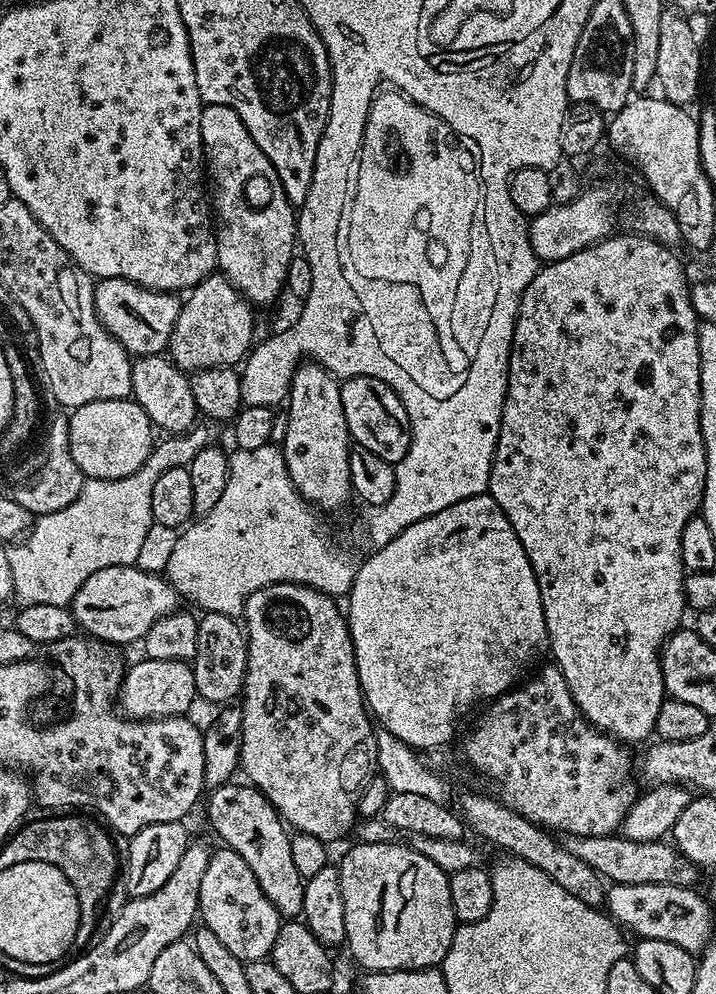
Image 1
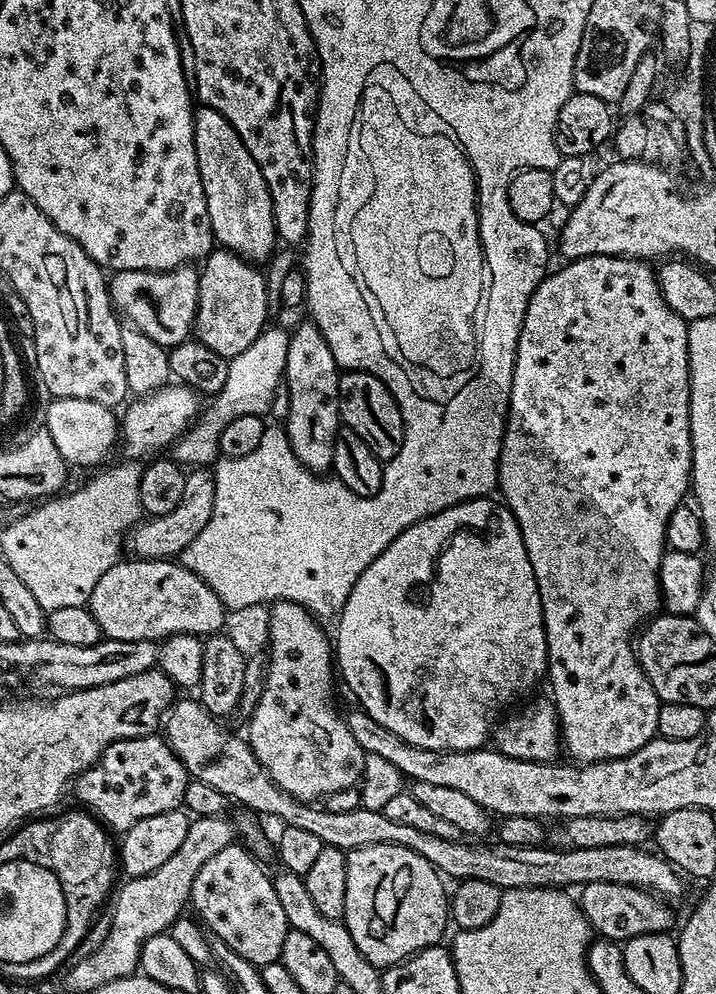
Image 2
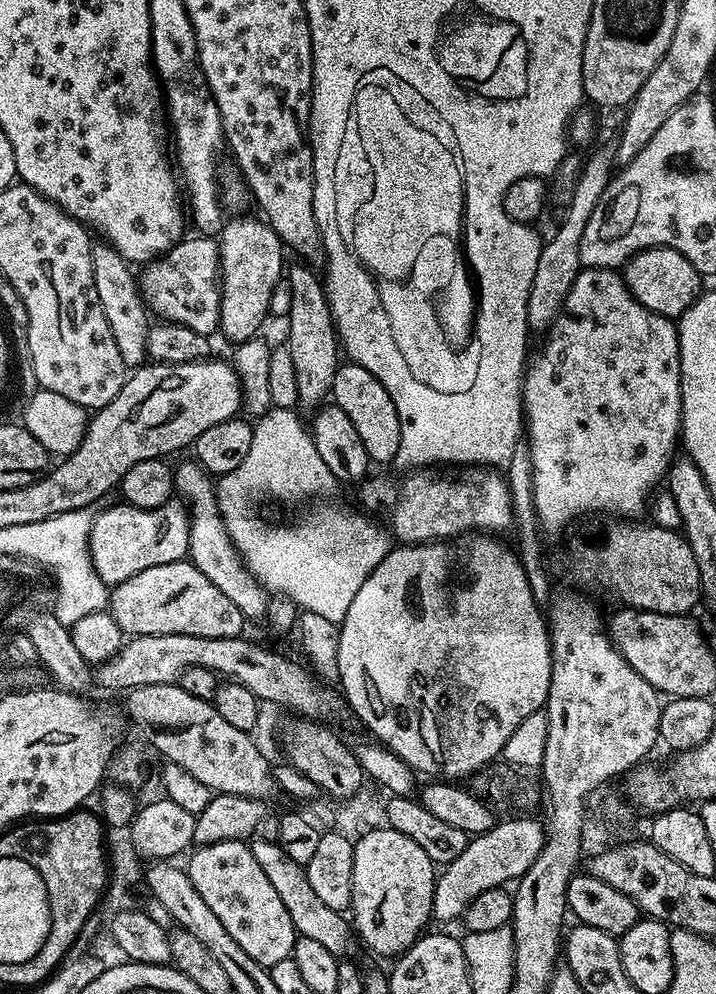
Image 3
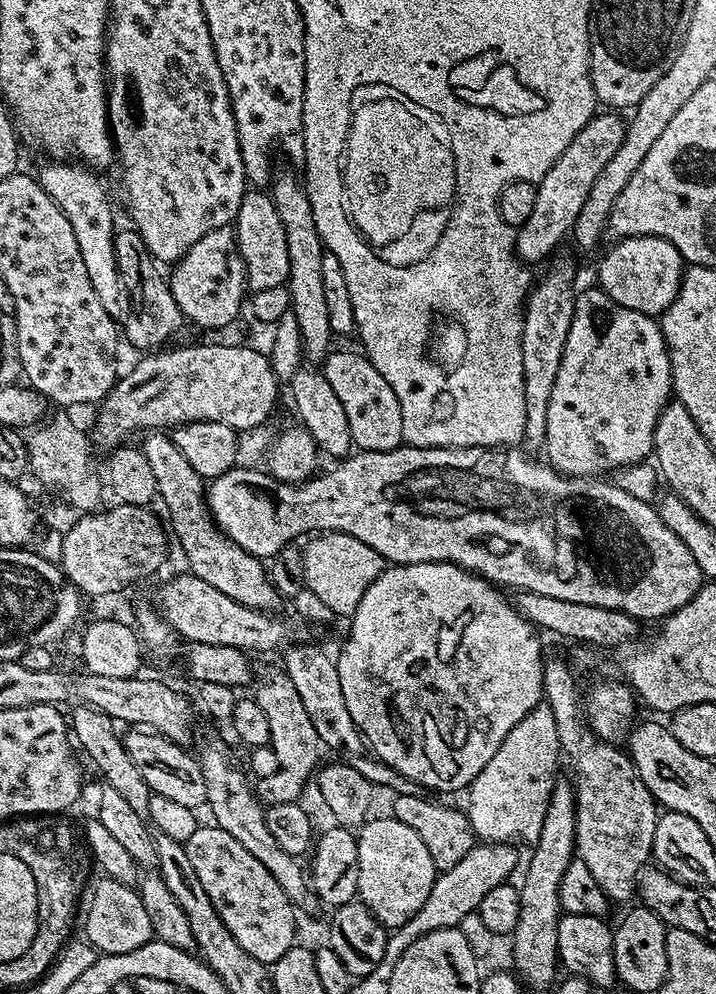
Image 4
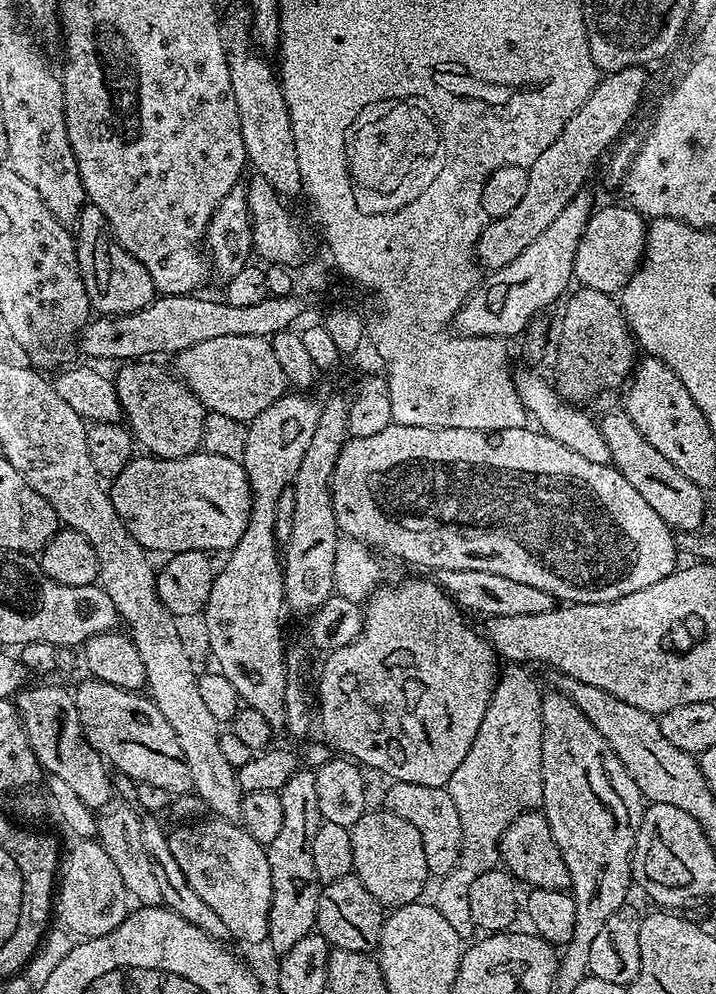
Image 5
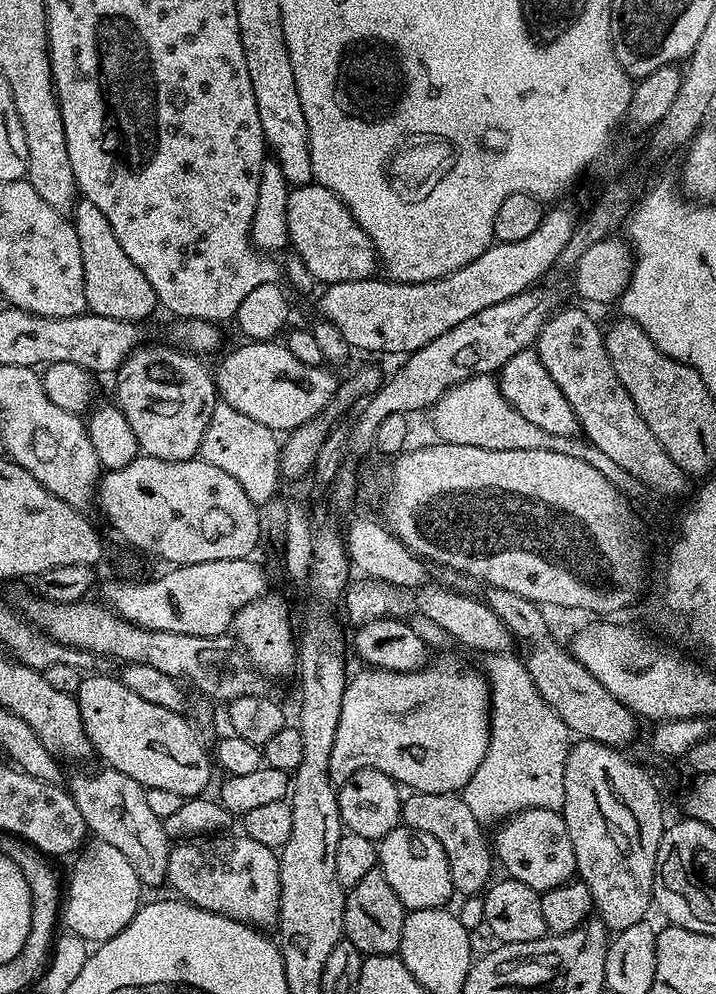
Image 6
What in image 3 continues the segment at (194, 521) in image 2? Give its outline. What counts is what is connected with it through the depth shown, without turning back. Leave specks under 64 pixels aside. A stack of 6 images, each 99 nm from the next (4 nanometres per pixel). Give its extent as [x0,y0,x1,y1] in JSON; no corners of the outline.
[89,498,189,586]

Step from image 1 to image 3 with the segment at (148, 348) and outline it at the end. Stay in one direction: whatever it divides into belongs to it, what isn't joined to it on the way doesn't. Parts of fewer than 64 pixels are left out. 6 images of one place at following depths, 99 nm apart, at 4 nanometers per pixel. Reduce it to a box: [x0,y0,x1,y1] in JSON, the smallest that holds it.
[138,234,220,337]

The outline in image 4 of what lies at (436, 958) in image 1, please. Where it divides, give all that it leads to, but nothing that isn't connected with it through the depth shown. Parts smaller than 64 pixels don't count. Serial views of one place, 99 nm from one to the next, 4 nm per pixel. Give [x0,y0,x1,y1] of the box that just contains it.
[356,818,437,930]

